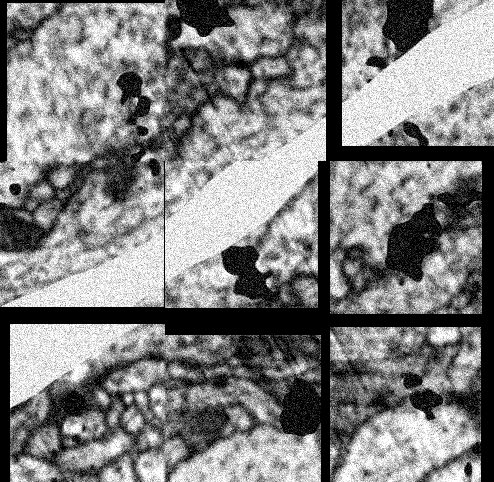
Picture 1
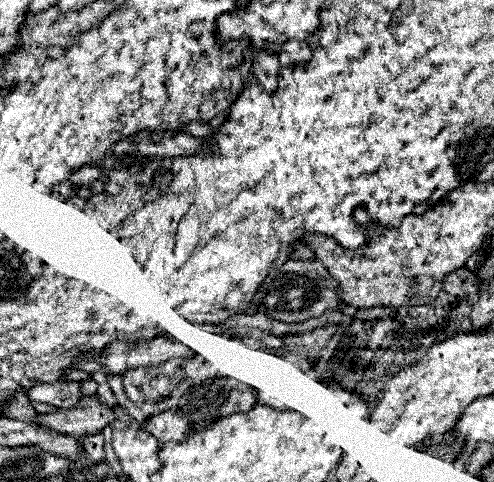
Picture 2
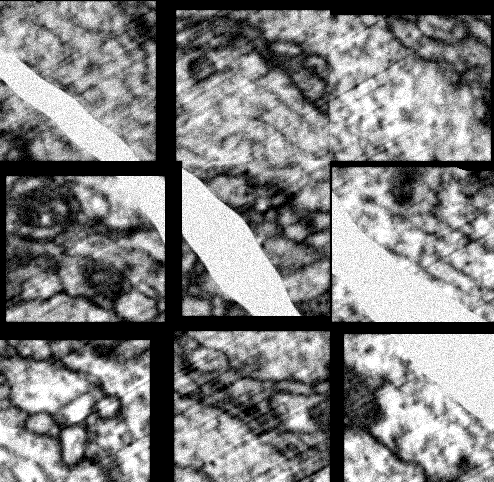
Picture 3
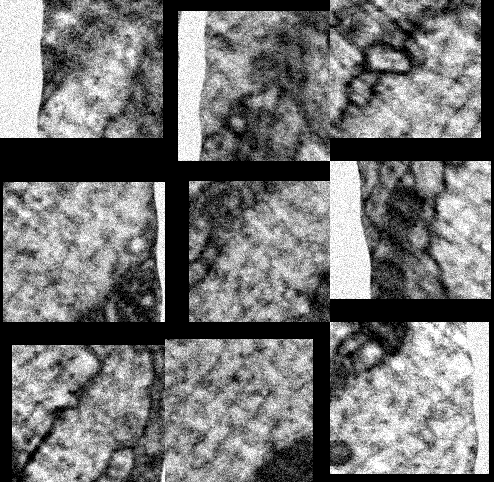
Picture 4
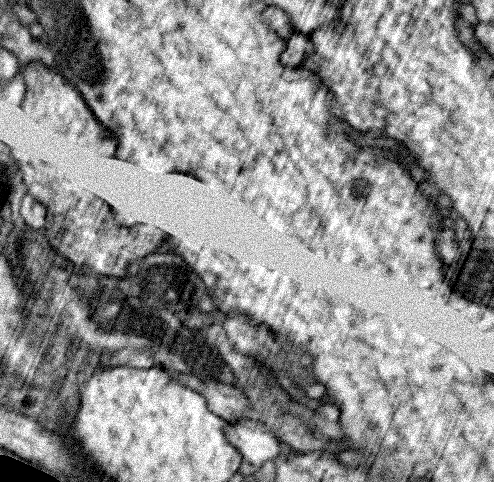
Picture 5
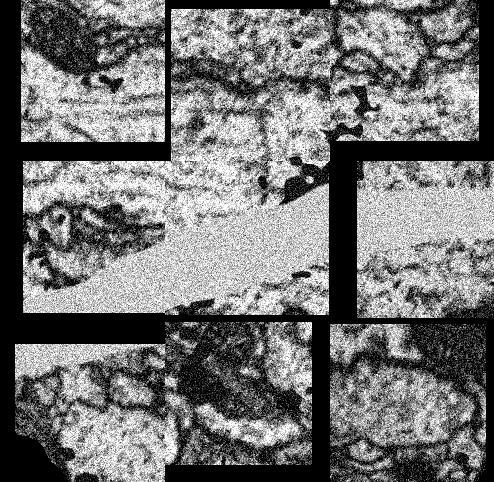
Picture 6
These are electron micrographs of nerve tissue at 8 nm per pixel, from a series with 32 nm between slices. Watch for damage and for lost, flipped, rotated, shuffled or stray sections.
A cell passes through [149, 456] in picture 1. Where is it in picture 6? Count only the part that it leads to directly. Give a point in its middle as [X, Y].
[86, 383]

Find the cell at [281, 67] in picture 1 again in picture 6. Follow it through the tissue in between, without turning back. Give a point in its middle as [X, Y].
[363, 62]

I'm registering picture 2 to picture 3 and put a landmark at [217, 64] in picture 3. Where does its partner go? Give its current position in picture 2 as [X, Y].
[148, 176]

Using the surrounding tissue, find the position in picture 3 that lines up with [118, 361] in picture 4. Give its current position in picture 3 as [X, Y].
[316, 343]

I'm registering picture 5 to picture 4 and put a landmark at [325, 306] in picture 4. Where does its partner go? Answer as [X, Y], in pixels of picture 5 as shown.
[387, 154]

